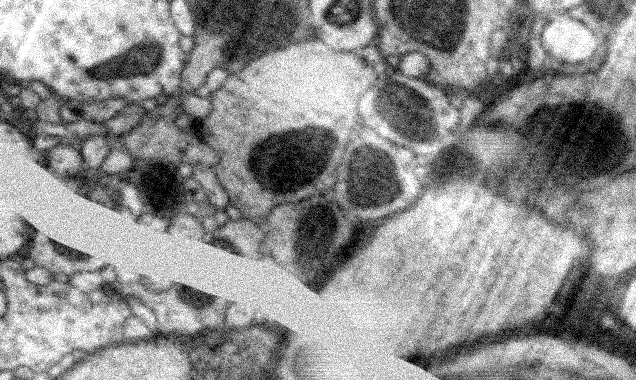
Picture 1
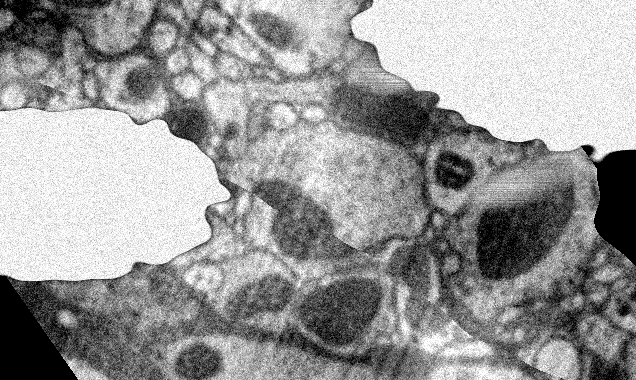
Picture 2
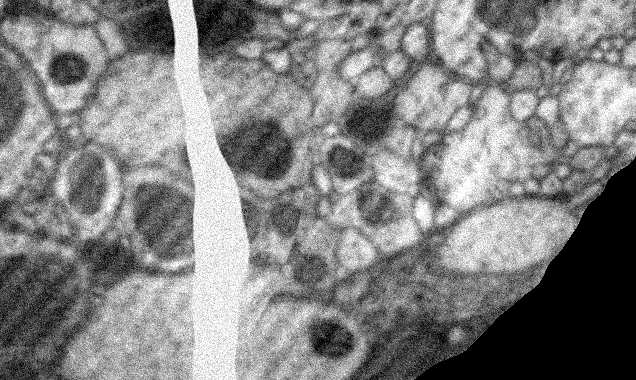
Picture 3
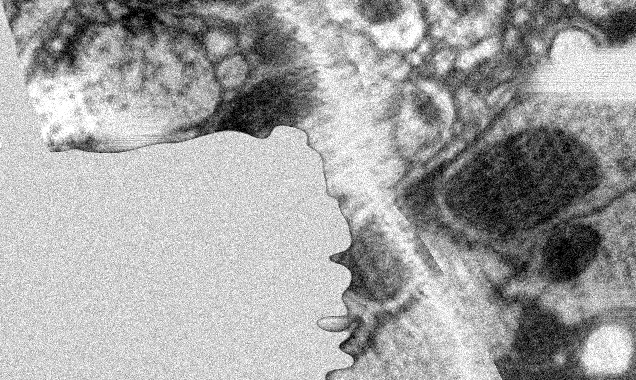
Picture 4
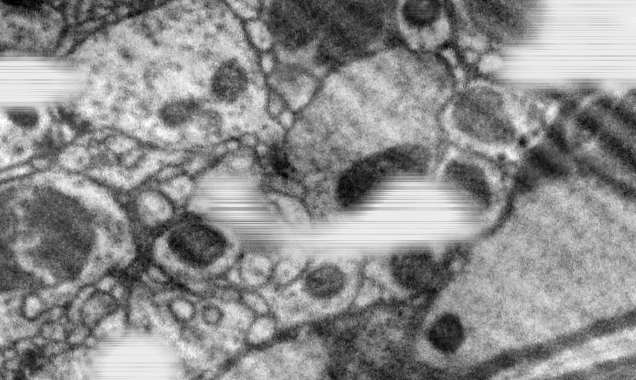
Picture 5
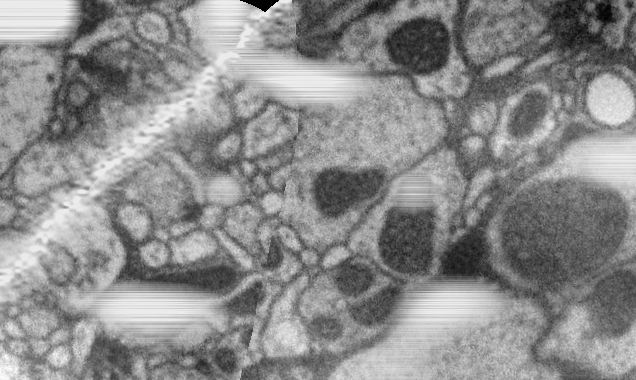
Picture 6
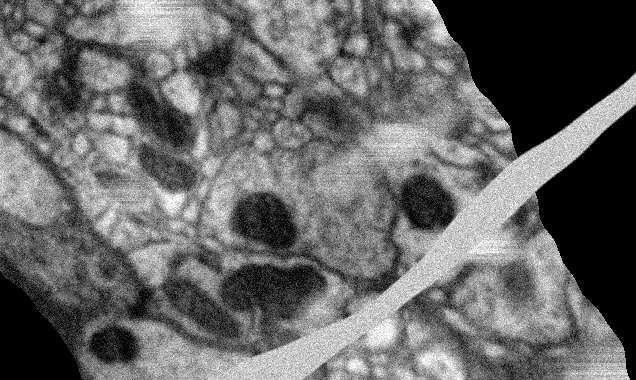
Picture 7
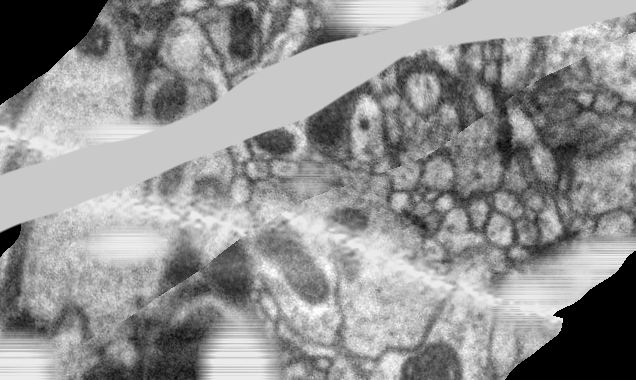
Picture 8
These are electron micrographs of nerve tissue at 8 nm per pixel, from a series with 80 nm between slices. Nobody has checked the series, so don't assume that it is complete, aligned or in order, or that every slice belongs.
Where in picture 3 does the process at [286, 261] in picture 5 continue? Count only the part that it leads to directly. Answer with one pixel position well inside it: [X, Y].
[393, 174]

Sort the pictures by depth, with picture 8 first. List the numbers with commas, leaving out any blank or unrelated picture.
8, 6, 7, 4, 3, 2, 1, 5

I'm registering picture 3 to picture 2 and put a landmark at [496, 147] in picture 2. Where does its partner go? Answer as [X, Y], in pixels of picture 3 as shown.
[31, 31]

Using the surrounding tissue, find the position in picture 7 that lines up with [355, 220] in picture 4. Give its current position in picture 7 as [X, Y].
[294, 263]

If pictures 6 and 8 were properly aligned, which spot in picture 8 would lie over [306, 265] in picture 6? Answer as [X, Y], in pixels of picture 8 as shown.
[250, 164]

